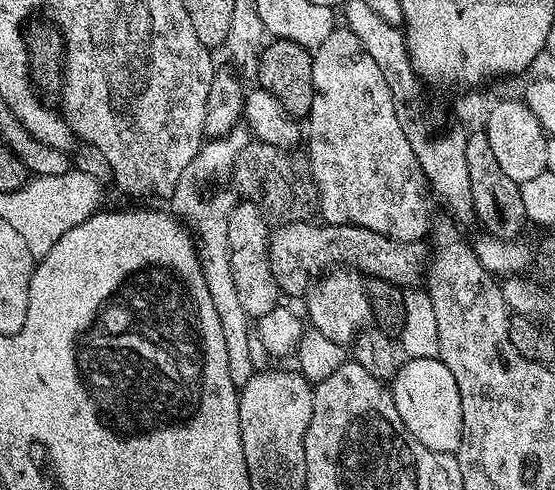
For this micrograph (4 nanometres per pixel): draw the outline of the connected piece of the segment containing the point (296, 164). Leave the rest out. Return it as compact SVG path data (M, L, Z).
M249 141L246 149L242 149L242 151L236 155L236 162L232 164L230 172L230 178L236 182L236 184L234 184L235 190L239 192L247 202L255 203L256 206L264 212L265 216L276 225L282 223L303 223L311 220L318 211L316 182L312 180L312 171L308 168L307 154L292 154L296 153L283 147Z

